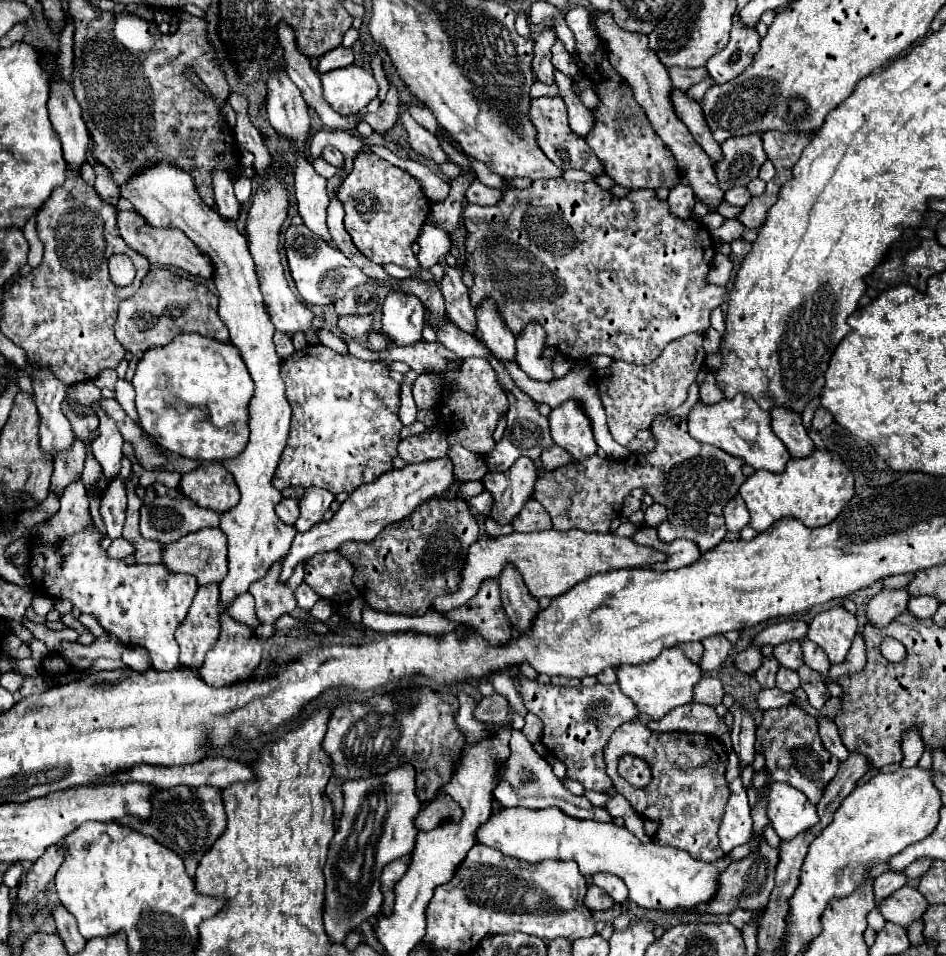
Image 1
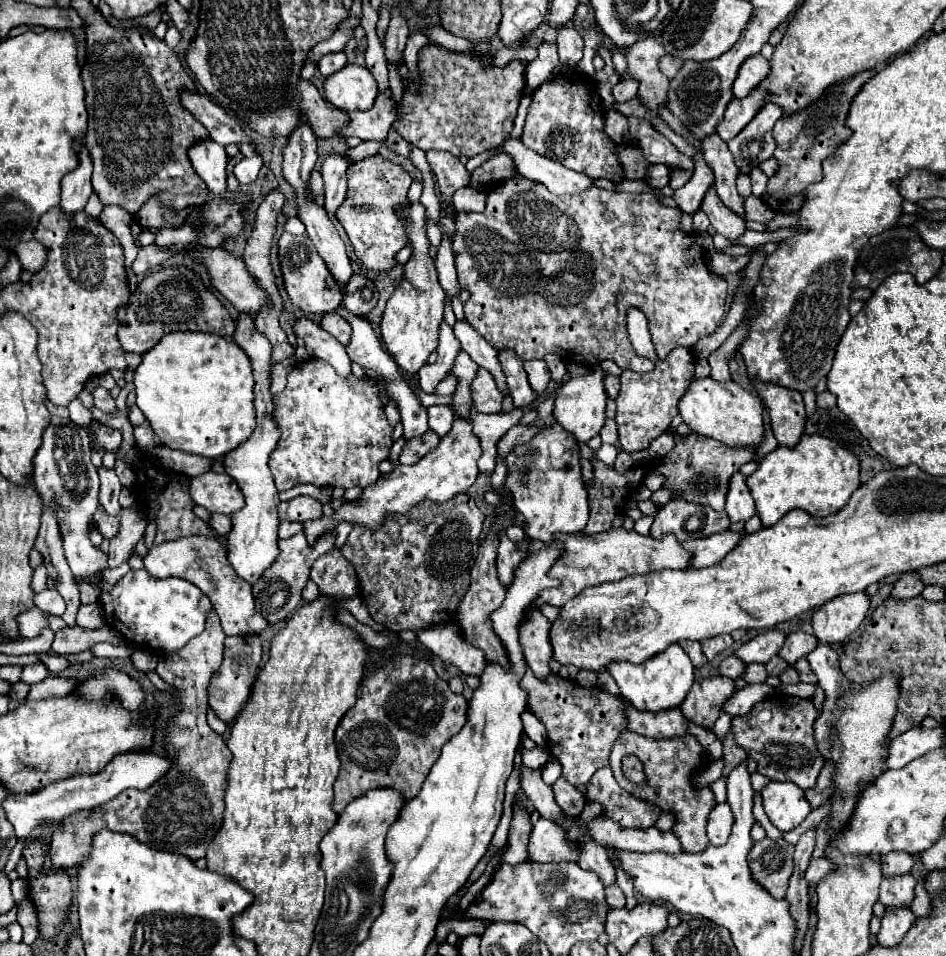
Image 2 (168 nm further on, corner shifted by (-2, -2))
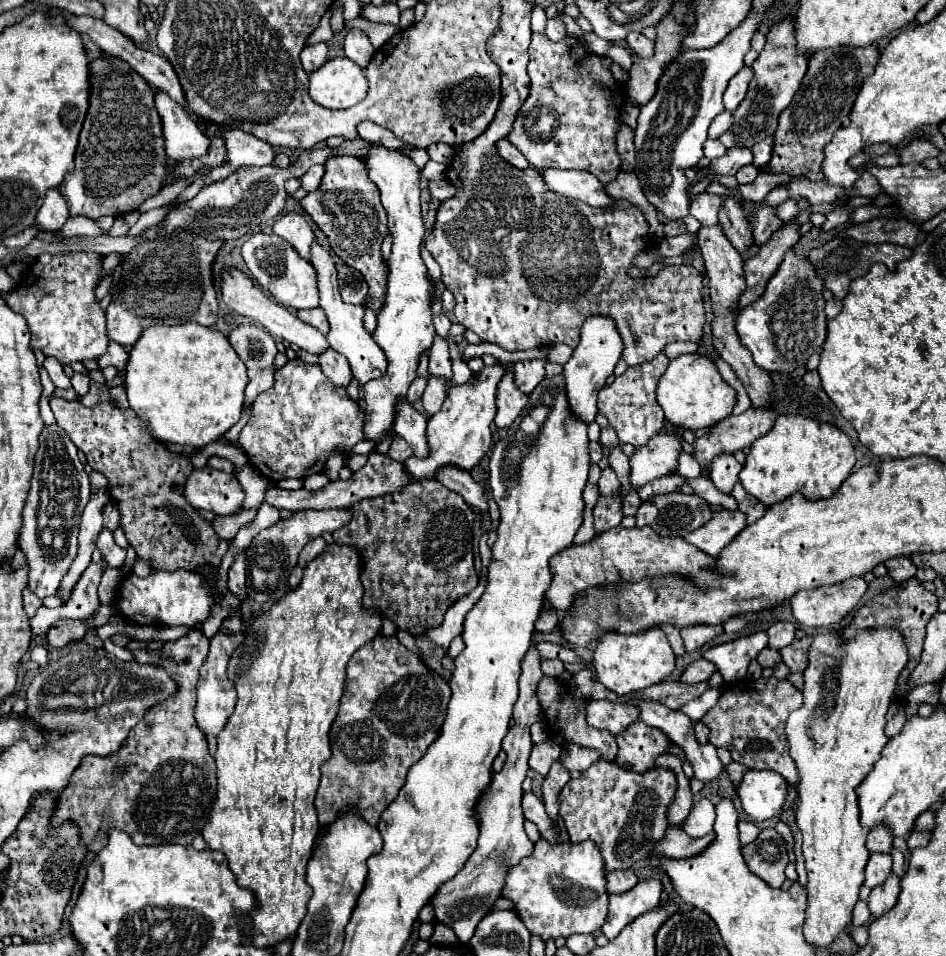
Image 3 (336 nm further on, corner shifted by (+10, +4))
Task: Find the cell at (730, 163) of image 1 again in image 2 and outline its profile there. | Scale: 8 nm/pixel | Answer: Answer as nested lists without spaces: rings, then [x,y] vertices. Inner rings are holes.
[[[764,103],[756,113],[756,117],[750,121],[750,125],[746,125],[744,131],[740,131],[734,139],[728,141],[728,149],[740,173],[748,173],[750,167],[760,165],[762,161],[772,157],[776,149],[772,127],[780,117],[782,117],[782,109],[776,103],[772,105]]]

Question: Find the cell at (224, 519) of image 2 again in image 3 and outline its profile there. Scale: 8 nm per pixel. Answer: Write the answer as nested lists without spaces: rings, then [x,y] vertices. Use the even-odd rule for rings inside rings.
[[[244,511],[244,513],[236,513],[236,515],[230,516],[216,516],[214,517],[214,521],[212,521],[212,527],[214,527],[214,531],[218,533],[218,537],[222,537],[222,539],[226,539],[226,541],[232,541],[234,539],[234,535],[238,533],[238,529],[242,527],[242,525],[246,525],[246,523],[250,523],[252,519],[254,519],[254,511]]]

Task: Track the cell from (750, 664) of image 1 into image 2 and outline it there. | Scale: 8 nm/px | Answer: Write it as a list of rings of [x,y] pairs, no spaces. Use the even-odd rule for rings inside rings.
[[[734,655],[732,657],[726,657],[720,667],[718,667],[718,675],[724,675],[724,677],[730,677],[730,679],[738,679],[742,673],[744,673],[744,665],[742,661],[738,661]]]

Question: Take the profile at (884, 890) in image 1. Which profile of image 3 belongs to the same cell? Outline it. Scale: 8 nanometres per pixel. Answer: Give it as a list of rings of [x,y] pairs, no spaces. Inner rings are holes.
[[[878,825],[868,833],[866,847],[870,853],[892,853],[892,837],[890,829],[884,825]]]

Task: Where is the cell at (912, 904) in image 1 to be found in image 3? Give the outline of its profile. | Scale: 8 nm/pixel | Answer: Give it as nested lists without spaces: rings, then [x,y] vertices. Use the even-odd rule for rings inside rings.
[[[870,855],[866,865],[866,881],[864,885],[874,889],[886,881],[886,877],[892,873],[892,857],[890,855]]]

